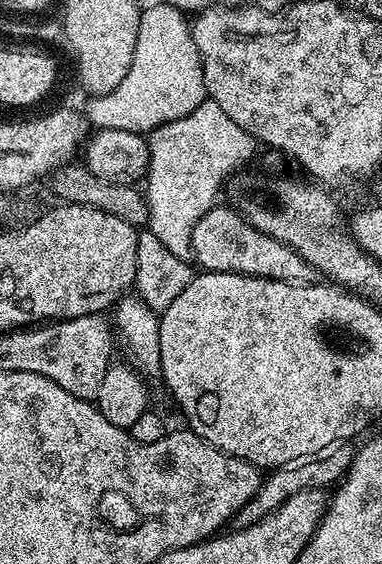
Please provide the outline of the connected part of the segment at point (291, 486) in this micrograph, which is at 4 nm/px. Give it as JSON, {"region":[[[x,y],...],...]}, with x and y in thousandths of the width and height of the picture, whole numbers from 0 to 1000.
{"region":[[[901,782],[872,789],[851,789],[851,796],[788,810],[772,821],[746,817],[746,824],[717,830],[702,840],[709,842],[702,849],[696,844],[696,849],[678,862],[678,872],[615,911],[613,933],[618,936],[649,934],[673,924],[683,924],[694,915],[712,913],[733,895],[757,888],[757,881],[767,881],[767,874],[846,871],[856,867],[856,862],[864,865],[869,860],[885,858],[906,844],[908,833],[919,830],[919,819],[929,816],[932,798],[935,793],[927,784]]]}

